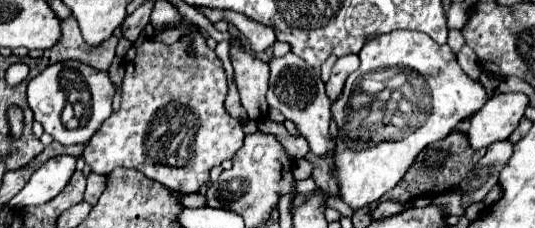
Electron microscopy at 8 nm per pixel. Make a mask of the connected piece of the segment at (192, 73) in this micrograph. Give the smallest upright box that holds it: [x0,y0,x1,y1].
[82,33,244,193]

